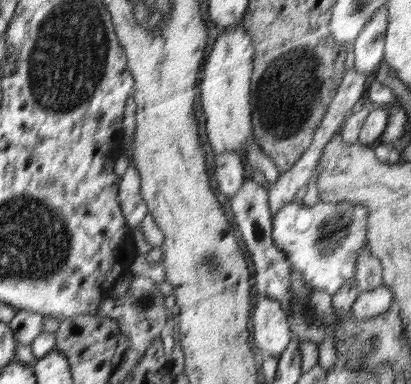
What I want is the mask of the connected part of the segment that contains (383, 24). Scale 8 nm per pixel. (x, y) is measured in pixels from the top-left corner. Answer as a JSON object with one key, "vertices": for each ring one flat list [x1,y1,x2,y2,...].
{"vertices":[[387,2,384,3,365,24,358,33,354,45,354,68,364,74,370,73,378,68,385,53,385,34,388,24]]}

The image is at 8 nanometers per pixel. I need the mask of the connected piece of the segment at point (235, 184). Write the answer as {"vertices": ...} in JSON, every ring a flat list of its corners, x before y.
{"vertices":[[221,153,215,156,216,180,219,192,228,198,234,196,247,179,244,176,244,166,242,158,237,153]]}

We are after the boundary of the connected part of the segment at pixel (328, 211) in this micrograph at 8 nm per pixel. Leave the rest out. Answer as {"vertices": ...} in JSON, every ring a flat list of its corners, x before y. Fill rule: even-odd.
{"vertices":[[294,201,285,204,276,212,276,216,274,216,274,220,271,220,271,237,273,238,273,243,276,248,279,248,281,251,284,251,287,254,287,259,291,263,291,266,294,270,301,272,302,280,304,281,305,286,311,288,312,290,322,290,327,292,330,296,333,296,348,282,349,280,353,280,355,278,355,270,356,270,356,261,357,256,359,255,359,250,366,246,367,248,367,219,369,210,366,210,367,206,364,205,355,205,350,201,342,201,340,203,333,203,333,202,322,202,318,201,314,206,306,206,304,204,298,204]]}

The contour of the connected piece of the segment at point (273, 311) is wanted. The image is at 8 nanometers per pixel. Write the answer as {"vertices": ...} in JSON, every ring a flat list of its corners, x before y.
{"vertices":[[268,296,258,298,252,314,252,338,264,357,279,357,294,338,287,317,279,300]]}

